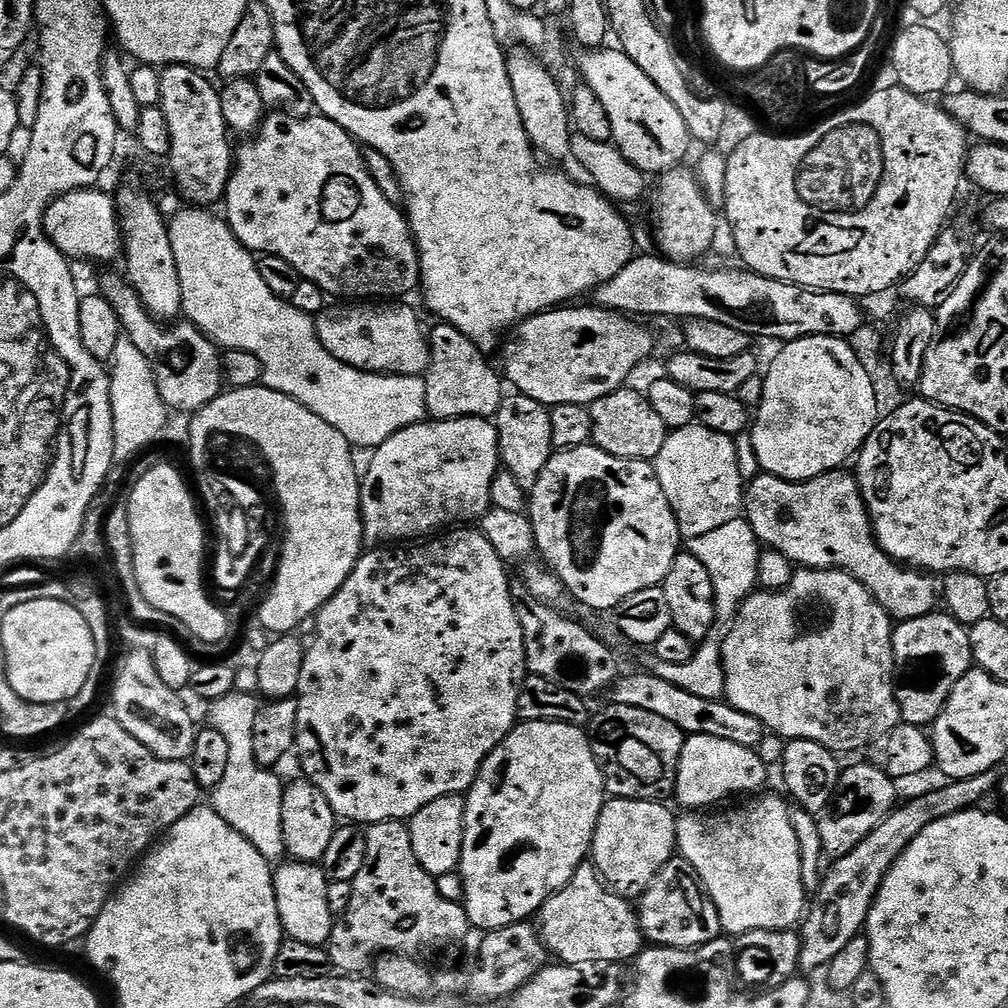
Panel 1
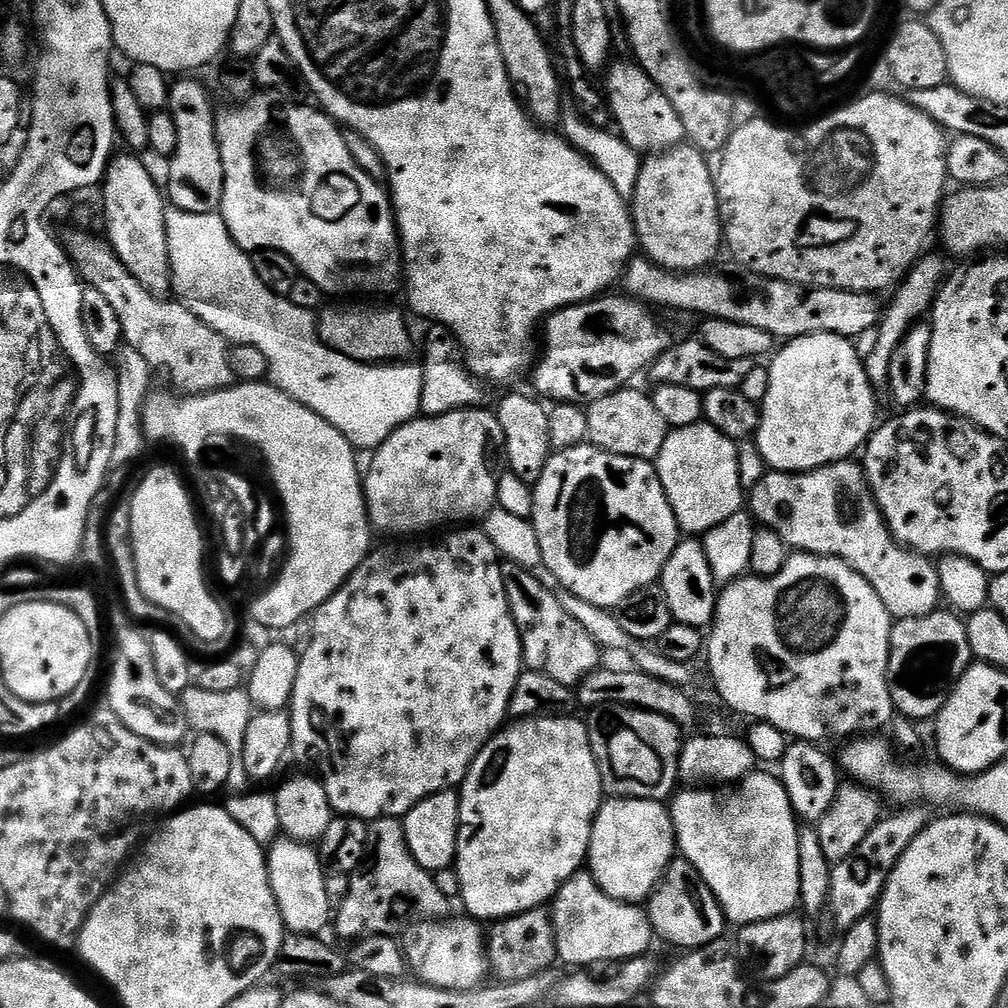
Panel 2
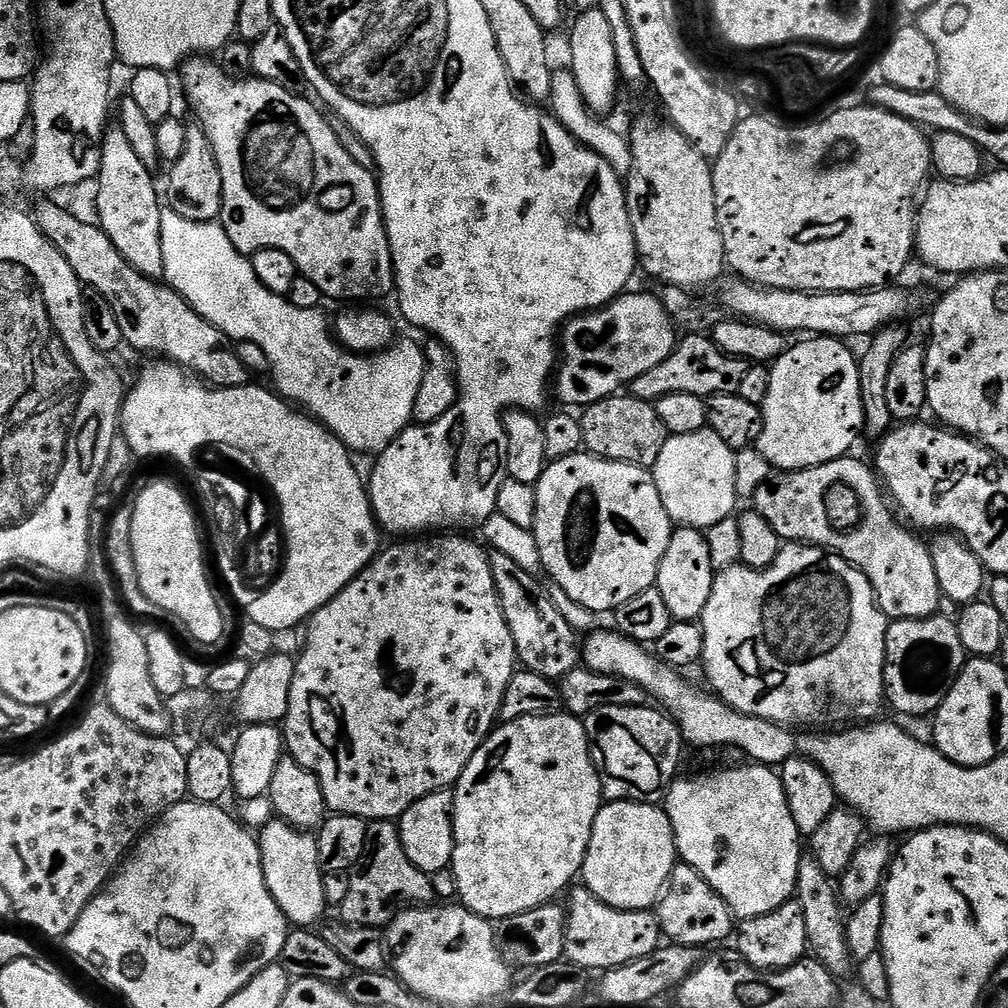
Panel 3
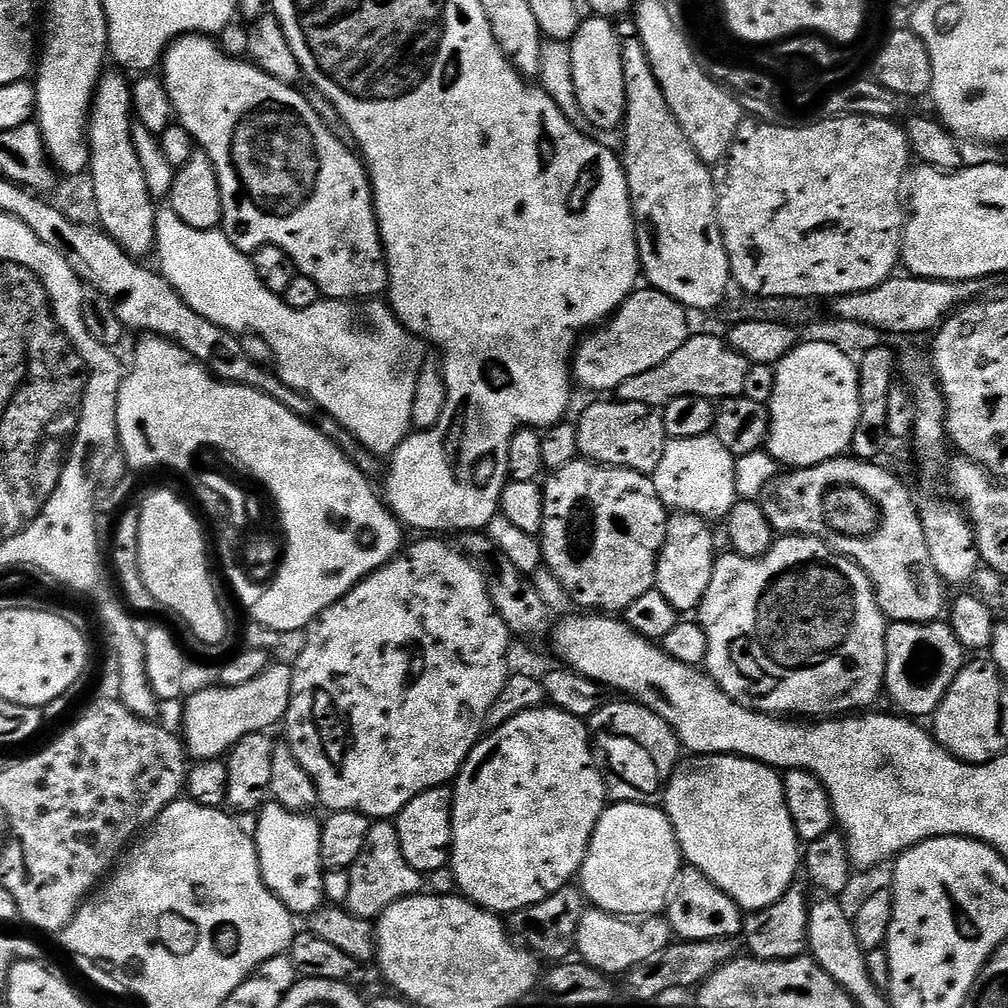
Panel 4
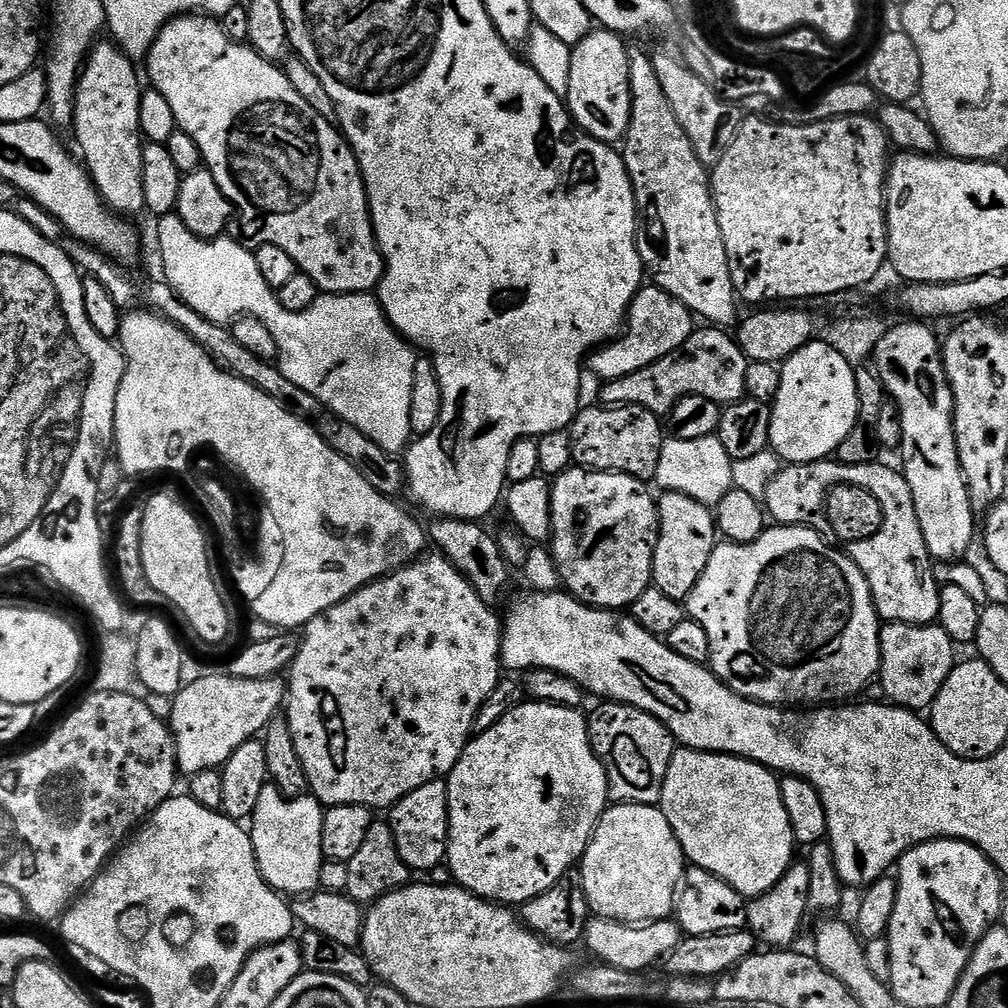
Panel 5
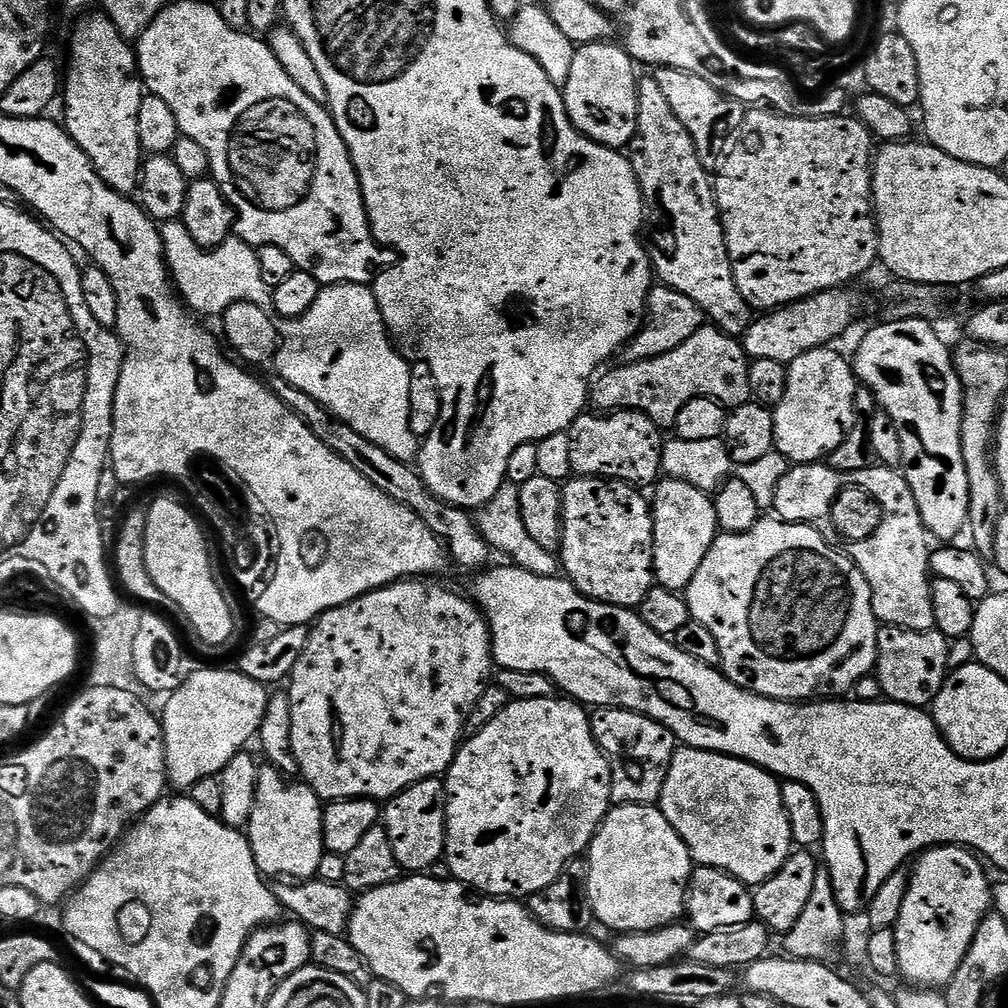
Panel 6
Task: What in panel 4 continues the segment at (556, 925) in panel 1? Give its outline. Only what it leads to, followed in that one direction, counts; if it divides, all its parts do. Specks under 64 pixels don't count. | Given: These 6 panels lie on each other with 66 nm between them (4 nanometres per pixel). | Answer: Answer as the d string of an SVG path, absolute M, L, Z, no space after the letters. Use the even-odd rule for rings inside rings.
M589 907L581 914L581 921L574 941L574 952L583 963L599 972L607 974L612 978L623 977L625 972L629 972L634 966L642 966L642 962L650 962L658 954L662 954L673 943L674 937L672 927L668 925L667 919L663 915L641 916L639 918L629 918L627 916L611 916L608 912L603 912L601 908Z

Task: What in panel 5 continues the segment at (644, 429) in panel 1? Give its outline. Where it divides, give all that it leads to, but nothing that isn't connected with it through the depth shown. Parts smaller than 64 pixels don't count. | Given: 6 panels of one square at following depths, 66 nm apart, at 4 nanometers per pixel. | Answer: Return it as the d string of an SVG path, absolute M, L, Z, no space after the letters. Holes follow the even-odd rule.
M642 406L595 407L581 407L571 422L573 465L592 472L617 472L645 482L655 481L666 439L661 417Z

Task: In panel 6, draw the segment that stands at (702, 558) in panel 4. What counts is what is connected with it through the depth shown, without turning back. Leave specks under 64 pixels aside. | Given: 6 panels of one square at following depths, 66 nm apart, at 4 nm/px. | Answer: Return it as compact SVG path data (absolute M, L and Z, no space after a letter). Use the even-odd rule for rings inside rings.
M664 478L655 485L651 493L652 525L654 526L654 546L652 547L652 574L659 587L671 592L683 593L690 586L694 574L698 574L698 566L702 566L702 558L716 541L720 523L716 517L716 501L707 491L696 488L690 482Z

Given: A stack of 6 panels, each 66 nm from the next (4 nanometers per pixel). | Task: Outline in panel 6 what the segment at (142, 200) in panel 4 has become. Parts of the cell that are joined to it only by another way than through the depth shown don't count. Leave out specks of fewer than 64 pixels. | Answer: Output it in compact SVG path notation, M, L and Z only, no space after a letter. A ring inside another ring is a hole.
M103 14L84 17L72 32L72 49L68 52L68 72L62 76L62 104L64 120L62 127L70 134L73 142L90 158L98 178L106 182L115 192L132 194L137 191L142 167L142 149L138 138L138 114L146 95L143 80L136 66L136 49Z

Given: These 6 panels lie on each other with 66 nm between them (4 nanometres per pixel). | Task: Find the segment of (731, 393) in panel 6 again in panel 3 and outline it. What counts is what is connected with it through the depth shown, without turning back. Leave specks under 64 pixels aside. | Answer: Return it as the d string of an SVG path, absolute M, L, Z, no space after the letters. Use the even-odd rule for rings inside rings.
M707 335L684 336L666 362L632 380L630 394L639 400L655 402L666 394L694 394L707 398L727 392L739 393L742 377L749 366L747 360L728 356Z

